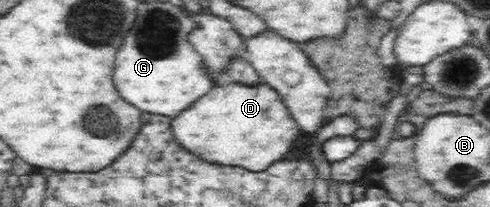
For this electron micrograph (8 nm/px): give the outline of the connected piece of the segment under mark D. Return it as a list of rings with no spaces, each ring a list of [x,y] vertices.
[[[235,82],[213,86],[203,99],[170,120],[169,131],[177,146],[203,159],[203,163],[240,167],[253,173],[265,171],[279,161],[300,134],[291,114],[267,84],[249,88]]]

